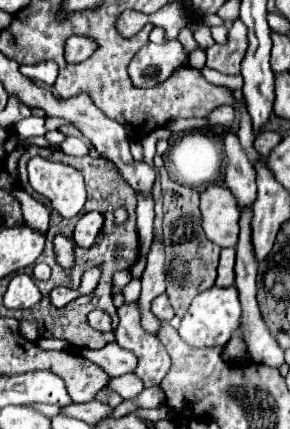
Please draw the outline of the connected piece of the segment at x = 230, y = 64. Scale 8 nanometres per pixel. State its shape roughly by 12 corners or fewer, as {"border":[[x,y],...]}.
{"border":[[242,20],[230,28],[226,44],[206,48],[206,66],[238,76],[248,48]]}

